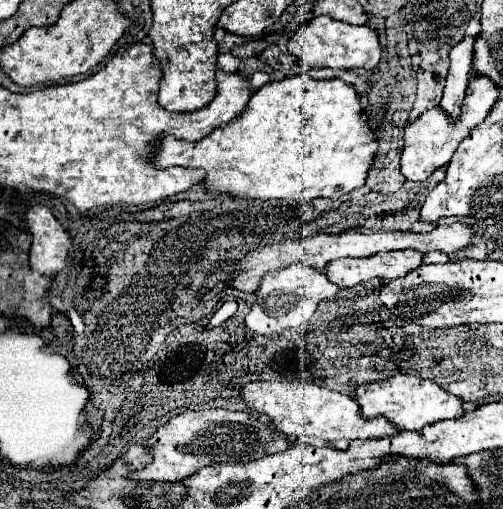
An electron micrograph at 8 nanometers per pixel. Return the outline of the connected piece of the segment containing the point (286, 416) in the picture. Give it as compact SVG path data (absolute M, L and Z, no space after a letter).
M252 381L240 387L240 399L260 413L266 413L274 423L276 431L284 433L286 437L296 439L324 439L332 443L336 449L348 449L350 441L354 439L380 439L388 435L396 435L398 431L386 423L386 419L364 419L360 417L360 407L354 397L342 395L338 391L322 389L310 383L262 383Z

